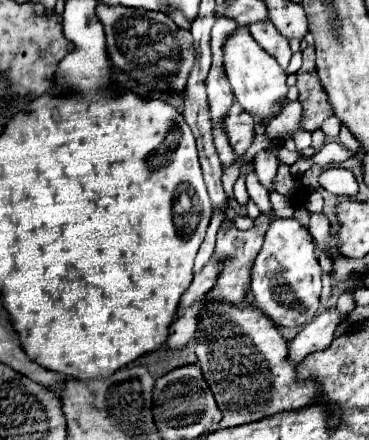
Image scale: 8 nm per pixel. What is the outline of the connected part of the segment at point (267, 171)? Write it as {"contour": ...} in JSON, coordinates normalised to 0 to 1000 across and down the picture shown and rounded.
{"contour":[[[705,341],[705,355],[699,355],[699,373],[694,373],[694,400],[699,400],[699,409],[705,409],[705,418],[721,427],[721,432],[732,432],[732,436],[743,436],[743,400],[751,393],[751,384],[756,377],[756,364],[748,364],[748,355],[737,350],[737,345],[726,345],[726,341]]]}

